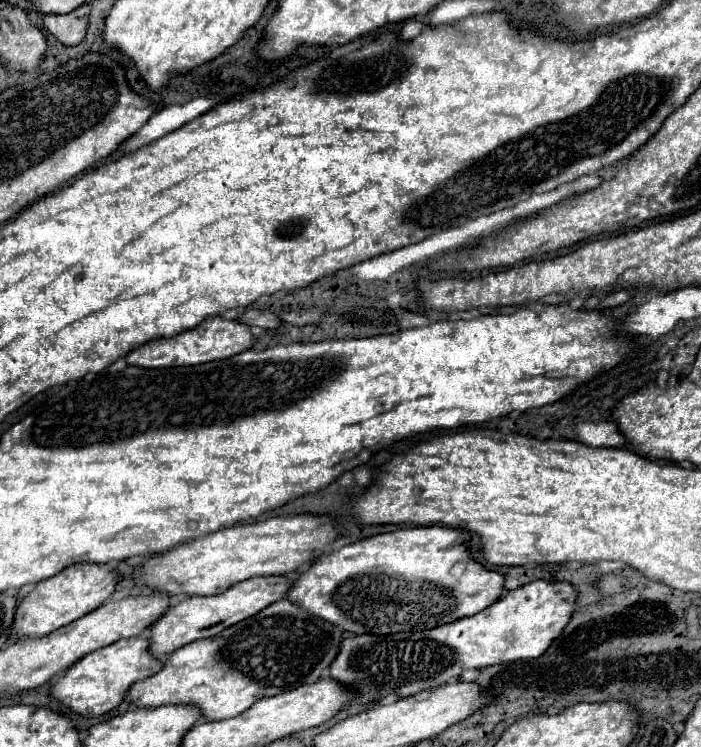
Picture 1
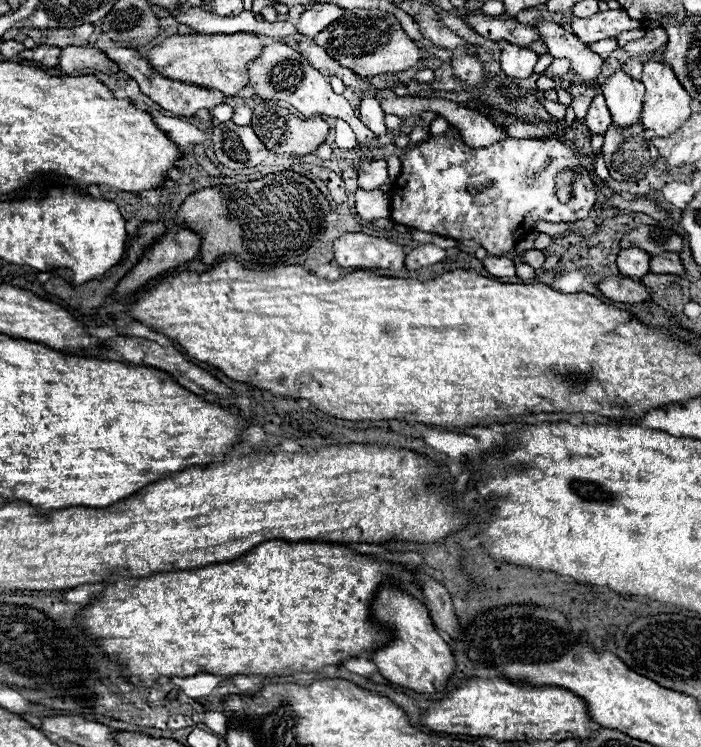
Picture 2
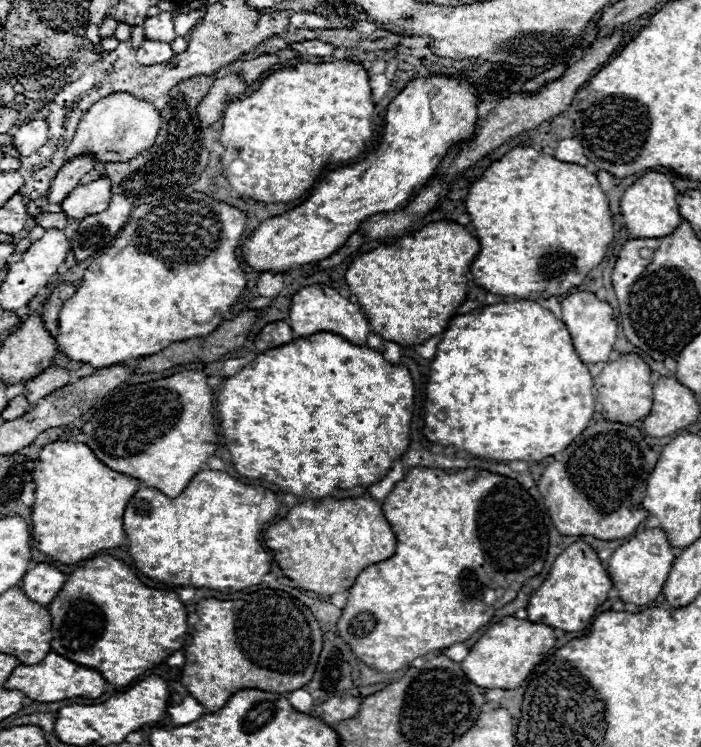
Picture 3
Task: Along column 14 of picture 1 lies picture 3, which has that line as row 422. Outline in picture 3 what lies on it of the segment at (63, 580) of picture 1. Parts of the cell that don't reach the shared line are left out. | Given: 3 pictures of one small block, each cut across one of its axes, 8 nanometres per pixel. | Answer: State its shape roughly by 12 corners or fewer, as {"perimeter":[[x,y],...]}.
{"perimeter":[[636,354],[594,378],[606,420],[632,424],[652,406],[650,368]]}

